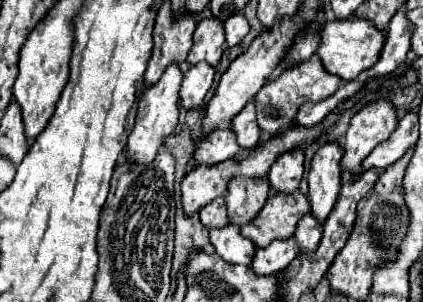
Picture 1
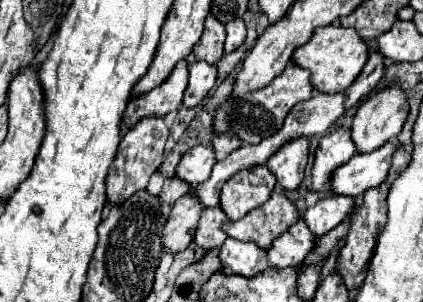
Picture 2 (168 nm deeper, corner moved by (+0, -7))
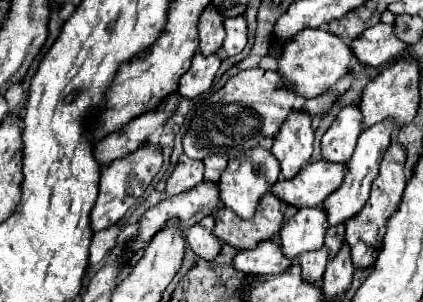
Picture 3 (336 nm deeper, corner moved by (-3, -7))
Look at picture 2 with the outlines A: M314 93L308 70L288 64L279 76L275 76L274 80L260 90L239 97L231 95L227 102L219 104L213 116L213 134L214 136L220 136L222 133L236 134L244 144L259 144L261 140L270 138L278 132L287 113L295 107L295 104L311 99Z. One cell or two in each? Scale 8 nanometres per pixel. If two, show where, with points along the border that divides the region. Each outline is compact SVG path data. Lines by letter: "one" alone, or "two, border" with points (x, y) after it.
A: one

